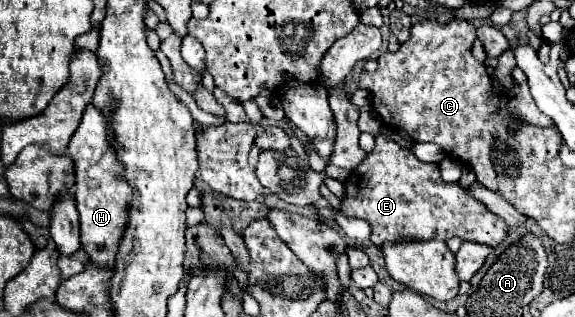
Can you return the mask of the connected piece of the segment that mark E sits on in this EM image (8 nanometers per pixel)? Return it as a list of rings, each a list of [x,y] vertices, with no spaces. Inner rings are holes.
[[[384,135],[376,137],[374,151],[350,173],[344,189],[346,197],[340,205],[340,213],[368,221],[372,227],[370,239],[376,247],[400,241],[448,241],[450,237],[496,247],[508,233],[504,219],[492,215],[458,183],[442,181],[438,165],[414,159],[410,149],[400,147]]]

